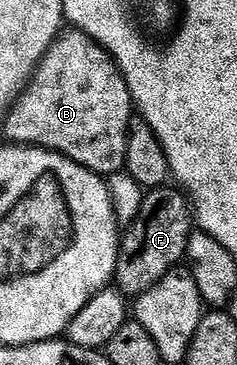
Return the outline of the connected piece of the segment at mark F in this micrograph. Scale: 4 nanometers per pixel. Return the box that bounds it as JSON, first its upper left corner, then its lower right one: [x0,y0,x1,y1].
[115,188,195,297]

